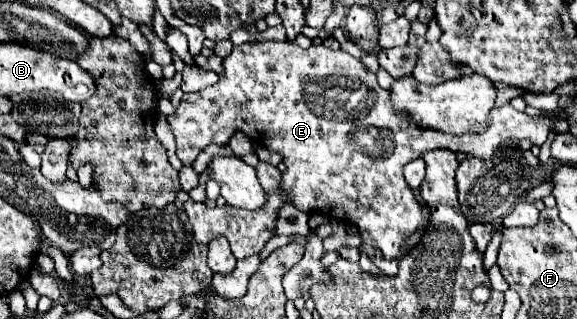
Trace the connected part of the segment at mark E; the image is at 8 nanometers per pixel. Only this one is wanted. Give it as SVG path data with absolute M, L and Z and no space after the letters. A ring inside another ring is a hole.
M243 43L233 47L231 55L223 59L225 73L219 77L219 83L207 87L197 93L185 93L181 105L177 107L175 115L167 117L169 129L177 141L177 157L183 165L191 165L197 155L207 145L227 145L231 135L241 129L255 145L267 147L283 155L283 163L287 171L283 173L279 193L267 195L267 205L257 211L235 209L231 205L223 207L205 207L205 203L185 201L183 209L189 215L193 225L195 241L209 243L217 235L225 235L233 255L241 261L245 257L257 255L263 245L275 235L275 223L279 217L279 209L285 203L285 193L289 195L291 203L305 213L321 213L331 219L341 219L349 225L355 225L363 237L361 251L365 251L371 259L375 257L377 249L383 253L385 259L397 259L401 243L411 237L423 223L423 207L414 191L403 177L403 167L423 157L423 153L433 149L449 149L455 153L475 155L475 157L489 157L495 149L503 145L507 139L531 139L533 145L543 145L547 141L549 131L553 129L553 122L547 117L530 117L524 112L515 110L511 105L499 107L491 111L489 125L485 133L465 133L465 135L451 135L439 133L435 129L419 129L411 125L411 119L399 115L393 109L389 99L391 93L381 89L375 73L371 73L361 59L345 53L343 49L333 51L325 45L313 45L311 49L301 49L295 43Z

